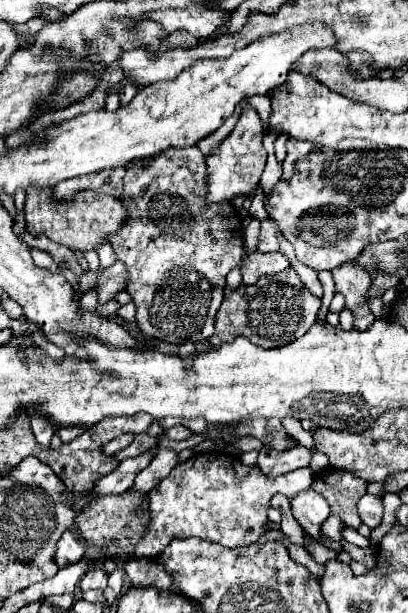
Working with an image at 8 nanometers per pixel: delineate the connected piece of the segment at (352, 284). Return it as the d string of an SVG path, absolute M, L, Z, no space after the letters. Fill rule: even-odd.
M348 260L332 270L336 290L344 294L346 308L354 314L354 330L366 330L376 320L366 302L366 288L370 288L370 274L356 260Z

